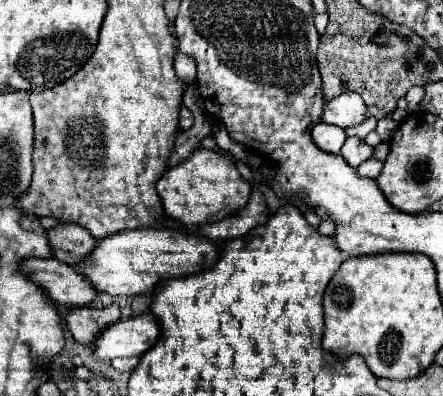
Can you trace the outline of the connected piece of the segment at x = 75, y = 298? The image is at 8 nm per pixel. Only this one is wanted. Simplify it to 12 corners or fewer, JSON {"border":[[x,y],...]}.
{"border":[[27,259],[21,269],[61,305],[89,305],[97,289],[57,259]]}

